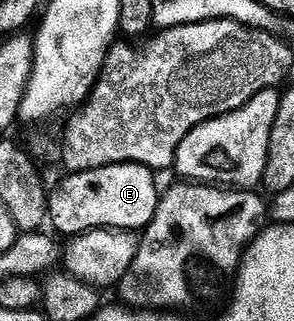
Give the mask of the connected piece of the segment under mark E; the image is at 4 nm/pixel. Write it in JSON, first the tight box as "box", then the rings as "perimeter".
{"box":[49,163,161,237],"perimeter":[[[114,163],[92,171],[76,171],[66,177],[49,195],[49,223],[63,237],[100,229],[138,232],[147,228],[157,213],[161,187],[155,184],[156,172],[140,163]]]}

